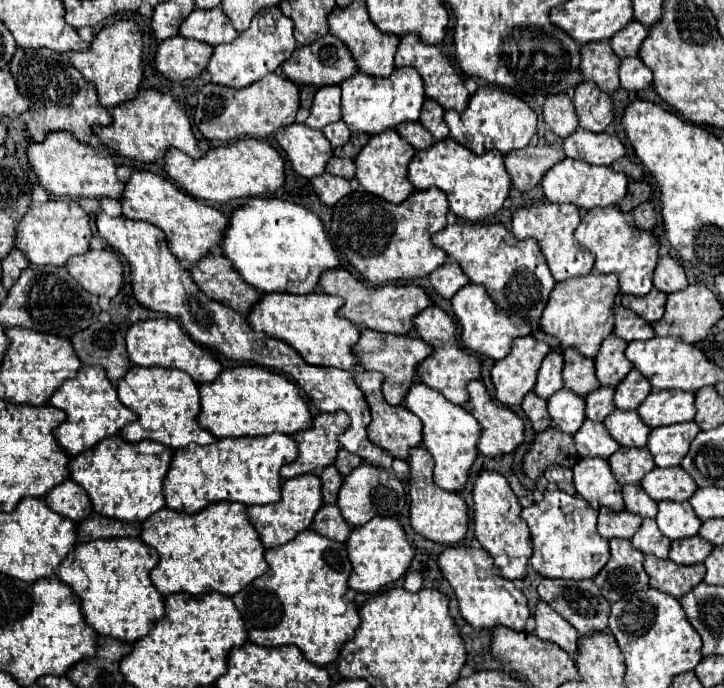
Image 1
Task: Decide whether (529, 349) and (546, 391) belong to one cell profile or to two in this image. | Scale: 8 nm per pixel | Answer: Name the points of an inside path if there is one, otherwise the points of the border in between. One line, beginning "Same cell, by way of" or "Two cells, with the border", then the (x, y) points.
Two cells, with the border (534, 390), (534, 387), (537, 383), (538, 371), (540, 370), (542, 361), (546, 358), (546, 355), (548, 355), (548, 353), (551, 353), (551, 350)

